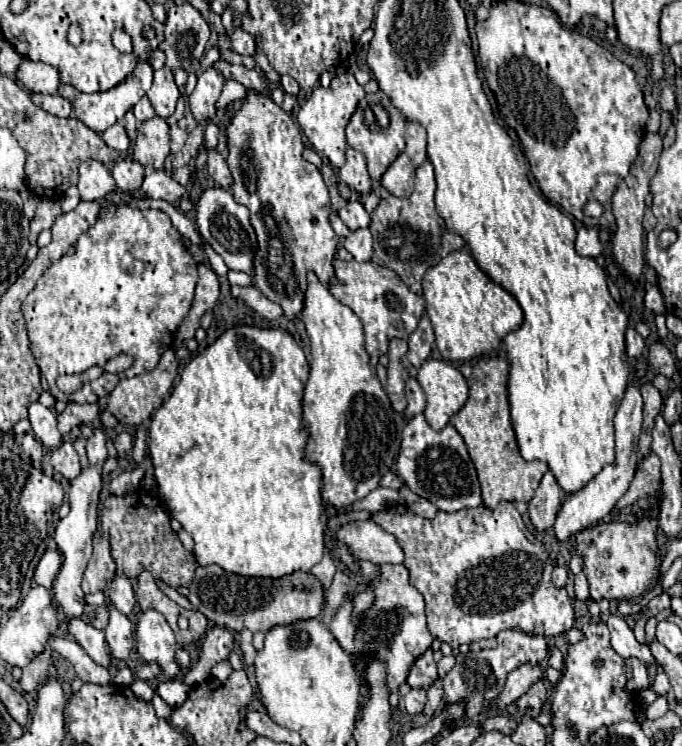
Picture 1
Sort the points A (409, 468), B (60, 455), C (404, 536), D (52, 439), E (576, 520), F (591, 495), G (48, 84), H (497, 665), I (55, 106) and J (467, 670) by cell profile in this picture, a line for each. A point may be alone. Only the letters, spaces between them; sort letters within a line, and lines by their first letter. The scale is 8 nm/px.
A
B
C
D
E F
G
H J
I

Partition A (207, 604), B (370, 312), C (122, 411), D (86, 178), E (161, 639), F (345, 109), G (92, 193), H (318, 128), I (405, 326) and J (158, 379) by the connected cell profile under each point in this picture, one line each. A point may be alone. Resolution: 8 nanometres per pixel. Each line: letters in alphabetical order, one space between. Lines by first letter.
A
B I
C J
D G
E
F H

